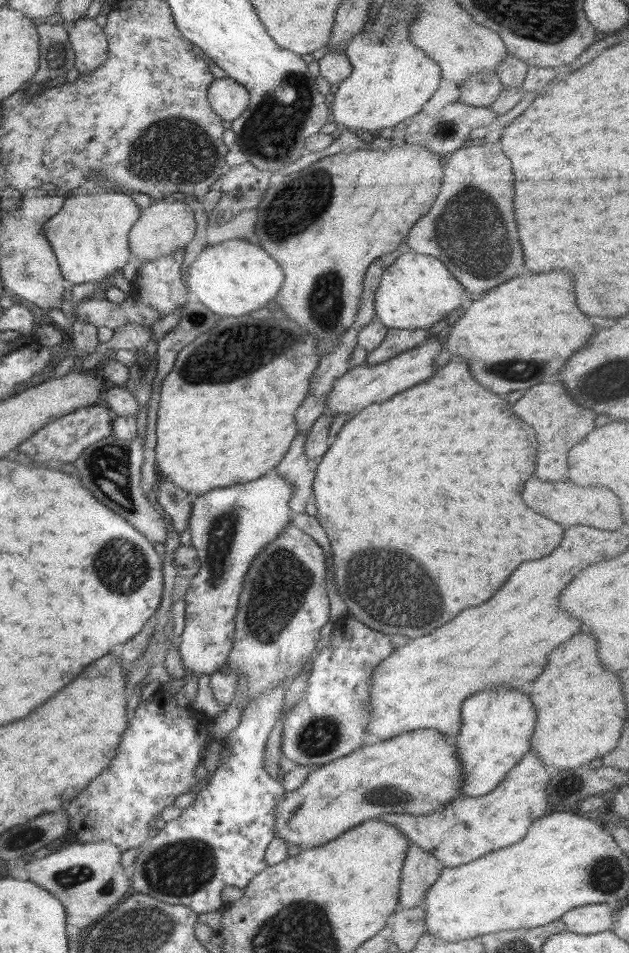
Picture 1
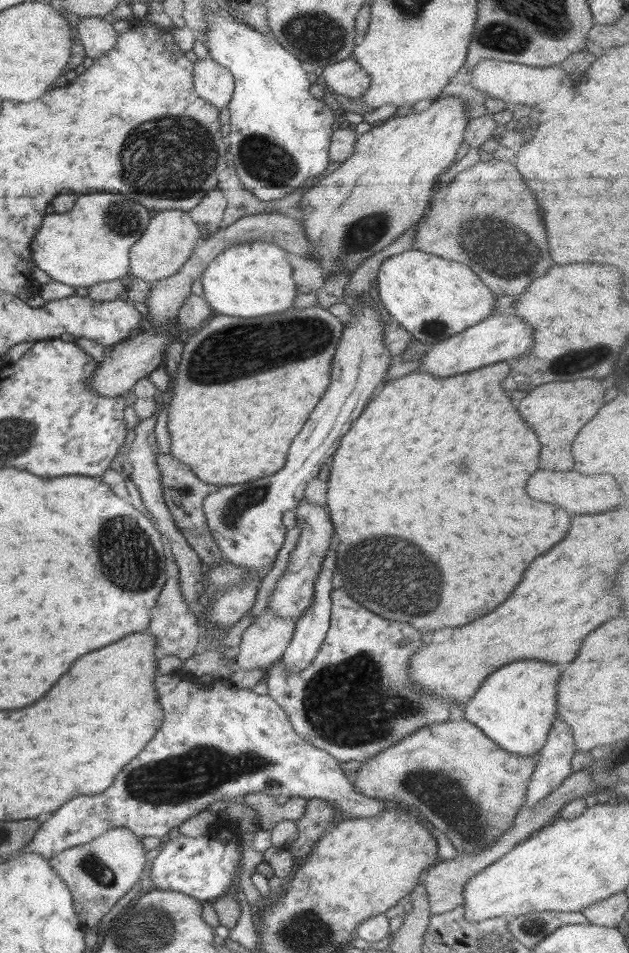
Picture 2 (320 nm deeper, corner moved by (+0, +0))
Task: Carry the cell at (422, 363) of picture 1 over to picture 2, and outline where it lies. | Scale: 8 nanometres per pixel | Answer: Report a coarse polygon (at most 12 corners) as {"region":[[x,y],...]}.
{"region":[[492,314],[435,342],[420,370],[444,378],[514,356],[534,330]]}

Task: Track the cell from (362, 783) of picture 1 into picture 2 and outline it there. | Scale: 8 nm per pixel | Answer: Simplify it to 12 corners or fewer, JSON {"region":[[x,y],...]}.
{"region":[[466,719],[362,761],[354,790],[416,810],[458,853],[514,824],[538,753]]}

